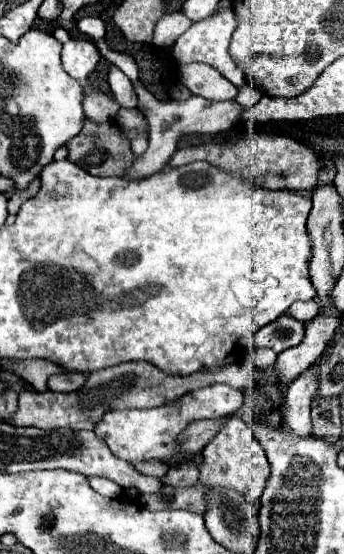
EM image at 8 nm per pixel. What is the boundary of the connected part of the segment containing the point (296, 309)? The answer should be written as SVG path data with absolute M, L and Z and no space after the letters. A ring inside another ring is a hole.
M310 300L310 302L294 302L290 308L288 308L288 314L290 316L296 316L300 322L308 322L316 316L318 312L318 302L316 300Z

